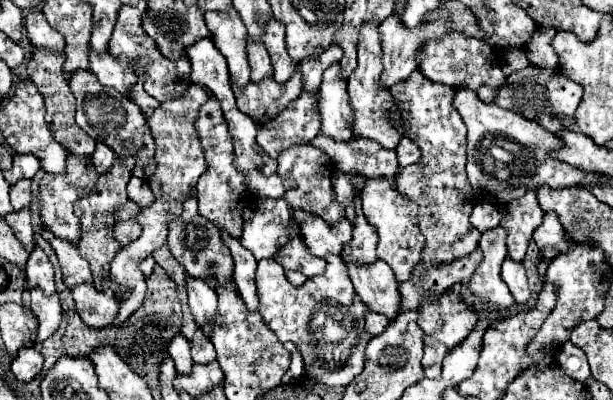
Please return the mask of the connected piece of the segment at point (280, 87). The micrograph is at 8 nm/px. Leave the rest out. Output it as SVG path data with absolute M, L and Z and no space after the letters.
M296 64L294 74L284 82L276 82L272 76L262 78L262 82L248 82L248 86L240 88L232 80L232 92L236 96L236 106L240 112L254 118L260 126L268 124L272 118L276 118L288 102L300 96L302 88L302 74Z

